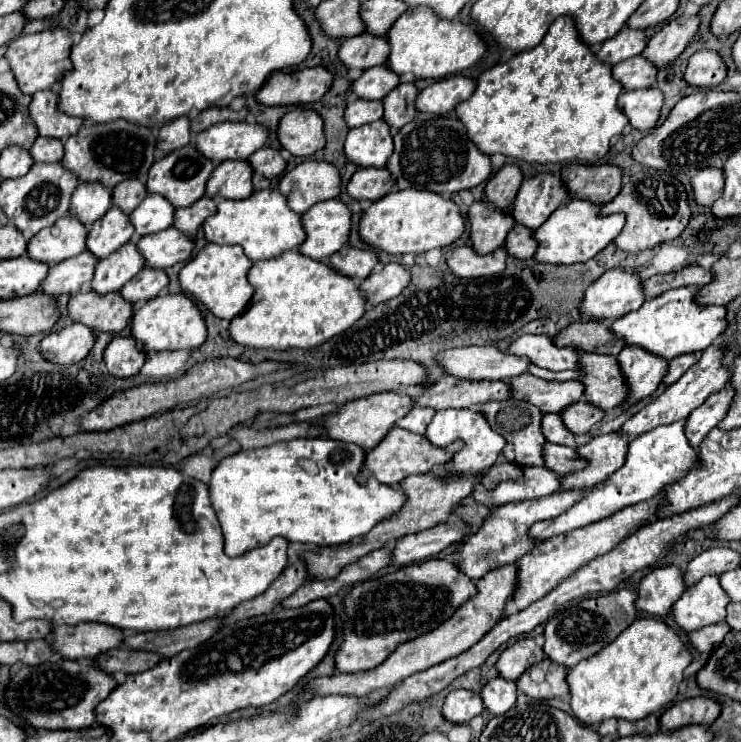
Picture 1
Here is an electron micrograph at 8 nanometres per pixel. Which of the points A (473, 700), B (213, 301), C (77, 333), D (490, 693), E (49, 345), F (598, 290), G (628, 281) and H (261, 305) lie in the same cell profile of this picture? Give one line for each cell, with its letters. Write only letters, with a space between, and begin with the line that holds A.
A
B
C E
D
F G
H

